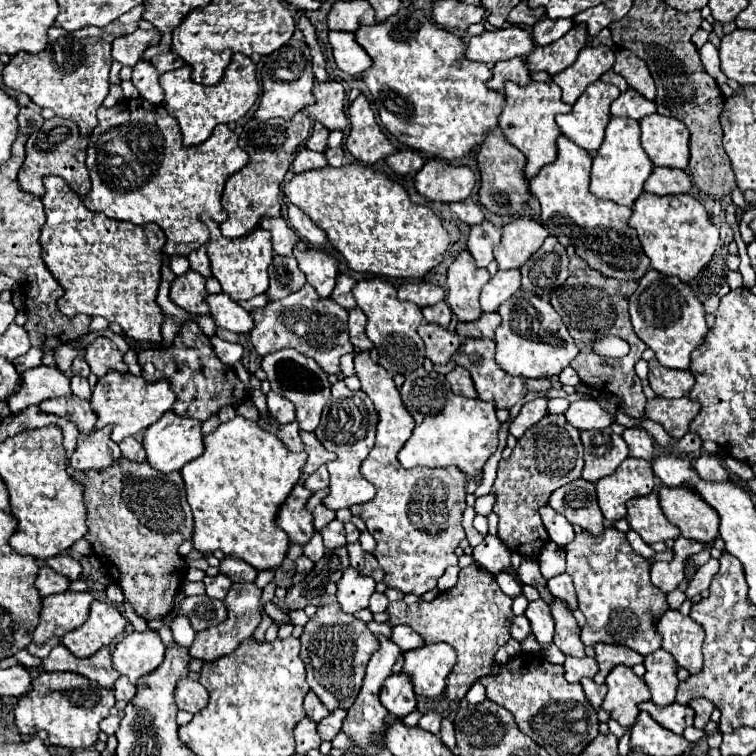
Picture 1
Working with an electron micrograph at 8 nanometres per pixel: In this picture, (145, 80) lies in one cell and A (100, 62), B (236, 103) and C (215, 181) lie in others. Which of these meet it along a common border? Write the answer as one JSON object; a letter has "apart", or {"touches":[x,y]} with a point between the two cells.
{"A":"apart","B":{"touches":[161,87]},"C":{"touches":[149,101]}}

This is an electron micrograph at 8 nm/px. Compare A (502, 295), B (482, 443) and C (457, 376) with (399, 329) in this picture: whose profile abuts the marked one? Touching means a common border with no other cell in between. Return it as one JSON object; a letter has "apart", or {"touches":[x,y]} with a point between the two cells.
{"A":"apart","B":{"touches":[413,371]},"C":"apart"}

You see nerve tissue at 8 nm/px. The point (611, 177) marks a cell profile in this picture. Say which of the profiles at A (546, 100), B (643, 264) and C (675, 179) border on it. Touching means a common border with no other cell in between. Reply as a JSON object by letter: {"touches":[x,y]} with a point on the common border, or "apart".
{"A":"apart","B":{"touches":[598,197]},"C":{"touches":[647,178]}}

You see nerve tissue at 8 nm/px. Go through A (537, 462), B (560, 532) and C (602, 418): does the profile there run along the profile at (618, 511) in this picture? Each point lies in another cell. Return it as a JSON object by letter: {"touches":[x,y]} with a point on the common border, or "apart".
{"A":"apart","B":"apart","C":"apart"}

